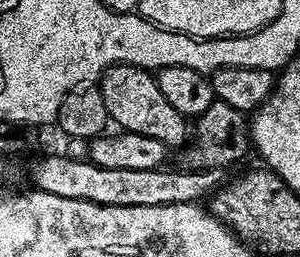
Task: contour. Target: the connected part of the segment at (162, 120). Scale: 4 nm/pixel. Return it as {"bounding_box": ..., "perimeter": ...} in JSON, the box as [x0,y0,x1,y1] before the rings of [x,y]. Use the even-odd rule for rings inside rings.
{"bounding_box":[99,64,189,149],"perimeter":[[[117,64],[107,68],[99,78],[99,88],[107,106],[110,120],[124,132],[148,135],[159,139],[171,149],[186,144],[189,137],[188,120],[176,111],[159,91],[156,78],[145,69],[129,64]]]}

